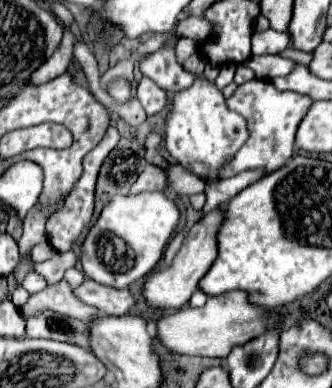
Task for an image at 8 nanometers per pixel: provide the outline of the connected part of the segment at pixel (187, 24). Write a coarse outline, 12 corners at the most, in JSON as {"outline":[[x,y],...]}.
{"outline":[[190,16],[176,28],[178,36],[202,40],[212,30],[202,16]]}

